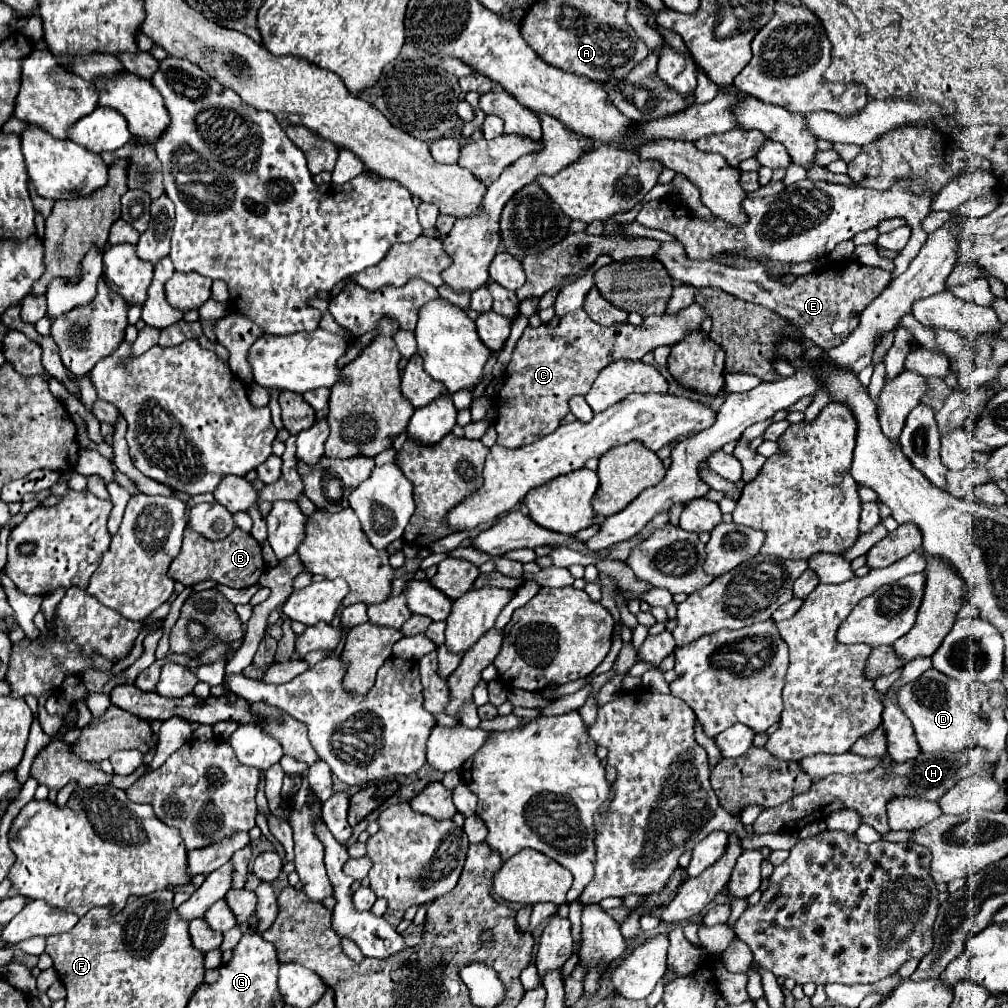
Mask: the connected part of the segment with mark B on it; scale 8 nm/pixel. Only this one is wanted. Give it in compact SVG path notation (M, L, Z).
M186 527L184 545L168 569L168 575L174 581L182 581L184 585L194 585L202 579L214 579L214 581L234 587L234 589L244 589L244 587L256 585L258 577L262 573L264 573L262 547L252 537L252 533L246 533L240 527L234 527L234 531L226 539L220 539L220 541L210 541L204 535L196 533L194 529Z

